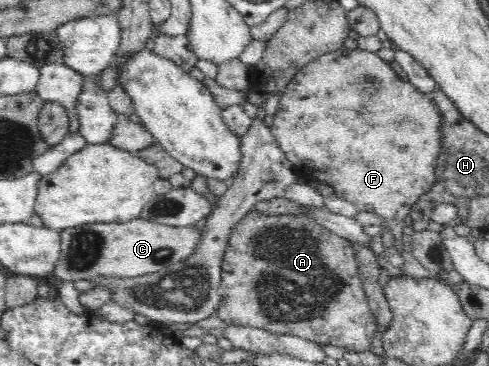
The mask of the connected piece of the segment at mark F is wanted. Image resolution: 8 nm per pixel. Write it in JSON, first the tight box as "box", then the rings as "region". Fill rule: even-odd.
{"box":[271,47,441,243],"region":[[[342,47],[333,52],[326,52],[313,59],[310,63],[307,63],[296,75],[293,75],[290,83],[285,87],[284,92],[282,92],[278,110],[273,115],[271,130],[276,138],[276,143],[290,160],[290,165],[294,166],[299,178],[305,179],[305,181],[313,179],[314,181],[325,182],[327,186],[332,187],[334,195],[358,206],[358,211],[371,211],[376,213],[376,215],[382,216],[384,221],[387,222],[387,227],[391,230],[392,236],[399,243],[403,241],[402,228],[405,226],[404,217],[409,215],[412,205],[420,199],[420,196],[423,196],[436,183],[435,169],[438,168],[437,159],[441,152],[440,112],[434,106],[432,100],[426,98],[426,94],[418,91],[408,79],[404,81],[399,78],[390,64],[384,62],[376,52],[362,50],[358,47],[353,50]],[[390,109],[406,109],[410,113],[410,121],[404,127],[394,127],[392,129],[386,123],[386,115],[388,115]]]}

